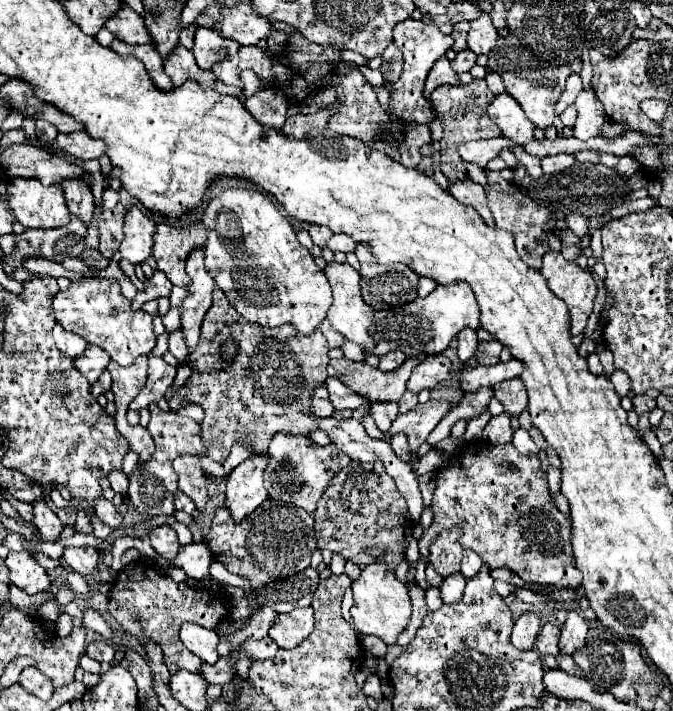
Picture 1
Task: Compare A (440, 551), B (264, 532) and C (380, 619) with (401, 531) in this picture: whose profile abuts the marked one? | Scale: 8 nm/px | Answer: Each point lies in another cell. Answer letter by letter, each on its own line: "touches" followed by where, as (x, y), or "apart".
A: apart
B: touches (314, 532)
C: touches (380, 561)

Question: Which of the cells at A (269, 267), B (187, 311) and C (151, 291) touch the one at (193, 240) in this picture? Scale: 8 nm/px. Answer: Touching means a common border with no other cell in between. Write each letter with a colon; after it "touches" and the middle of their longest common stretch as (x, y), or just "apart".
A: touches (206, 232)
B: touches (185, 265)
C: touches (166, 276)

